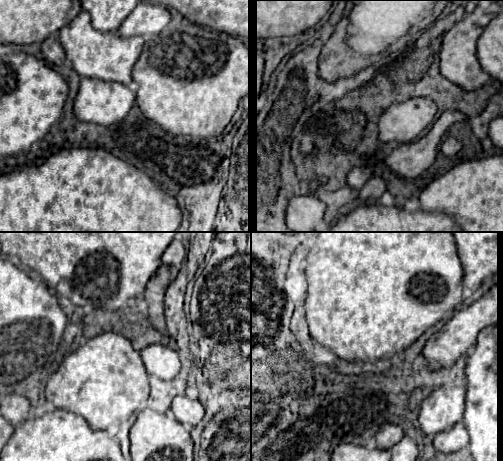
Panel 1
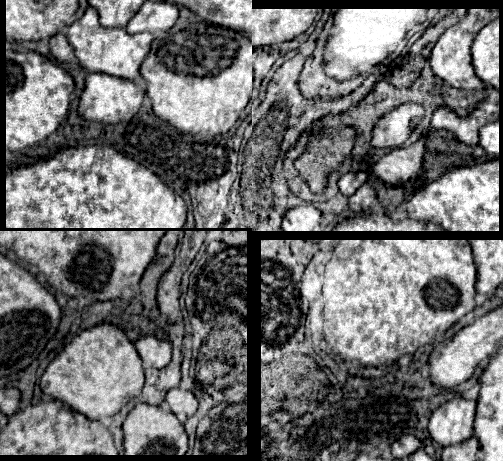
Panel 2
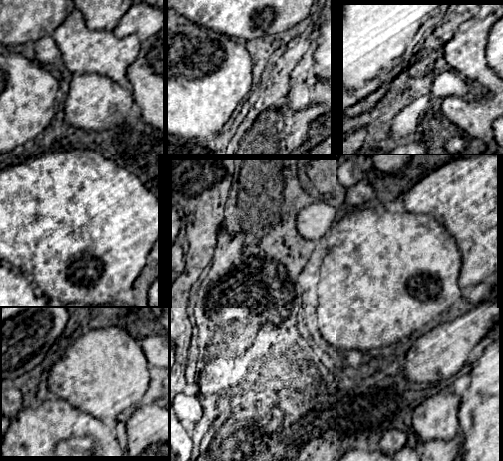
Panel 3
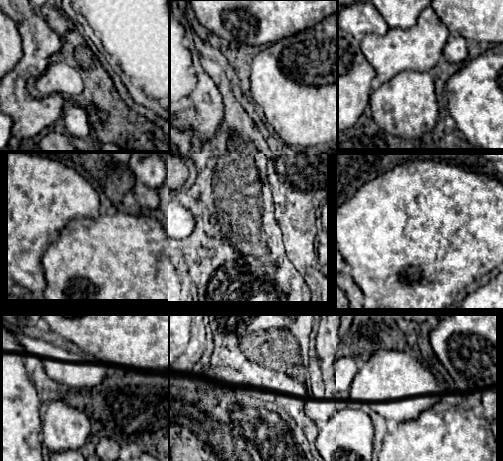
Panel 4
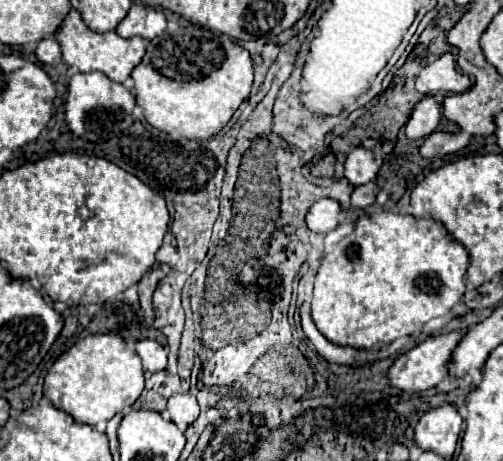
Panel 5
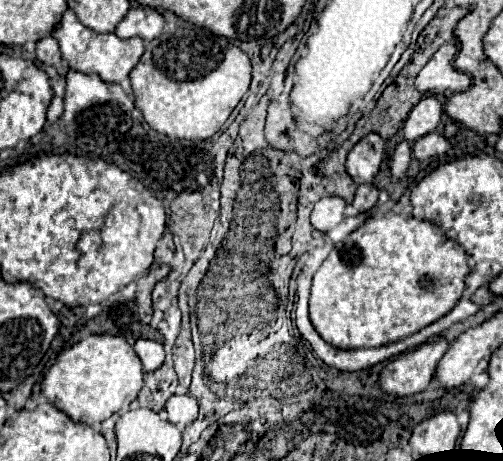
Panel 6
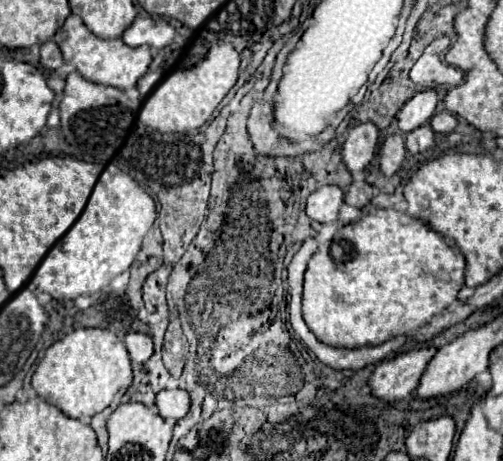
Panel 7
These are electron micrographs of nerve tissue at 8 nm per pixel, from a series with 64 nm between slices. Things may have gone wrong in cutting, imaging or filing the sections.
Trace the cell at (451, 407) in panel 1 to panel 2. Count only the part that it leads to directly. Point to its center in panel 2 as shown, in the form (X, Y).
(454, 423)

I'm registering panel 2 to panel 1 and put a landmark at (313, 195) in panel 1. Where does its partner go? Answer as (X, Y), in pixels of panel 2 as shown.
(303, 203)

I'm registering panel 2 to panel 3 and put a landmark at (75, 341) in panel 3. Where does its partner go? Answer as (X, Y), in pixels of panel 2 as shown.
(68, 340)

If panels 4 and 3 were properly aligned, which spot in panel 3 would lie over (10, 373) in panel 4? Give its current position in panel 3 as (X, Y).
(491, 372)

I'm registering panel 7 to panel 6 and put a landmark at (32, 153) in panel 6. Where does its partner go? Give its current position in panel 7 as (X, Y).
(35, 156)

